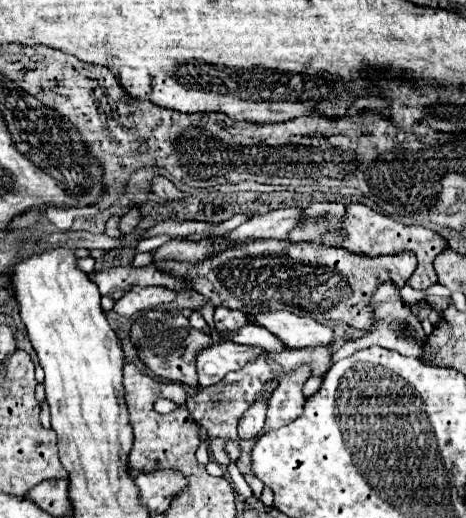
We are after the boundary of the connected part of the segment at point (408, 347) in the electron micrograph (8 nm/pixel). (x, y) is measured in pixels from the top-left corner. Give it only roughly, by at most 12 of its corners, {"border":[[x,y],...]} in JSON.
{"border":[[393,281],[371,295],[373,327],[333,357],[381,345],[433,363],[427,333]]}

